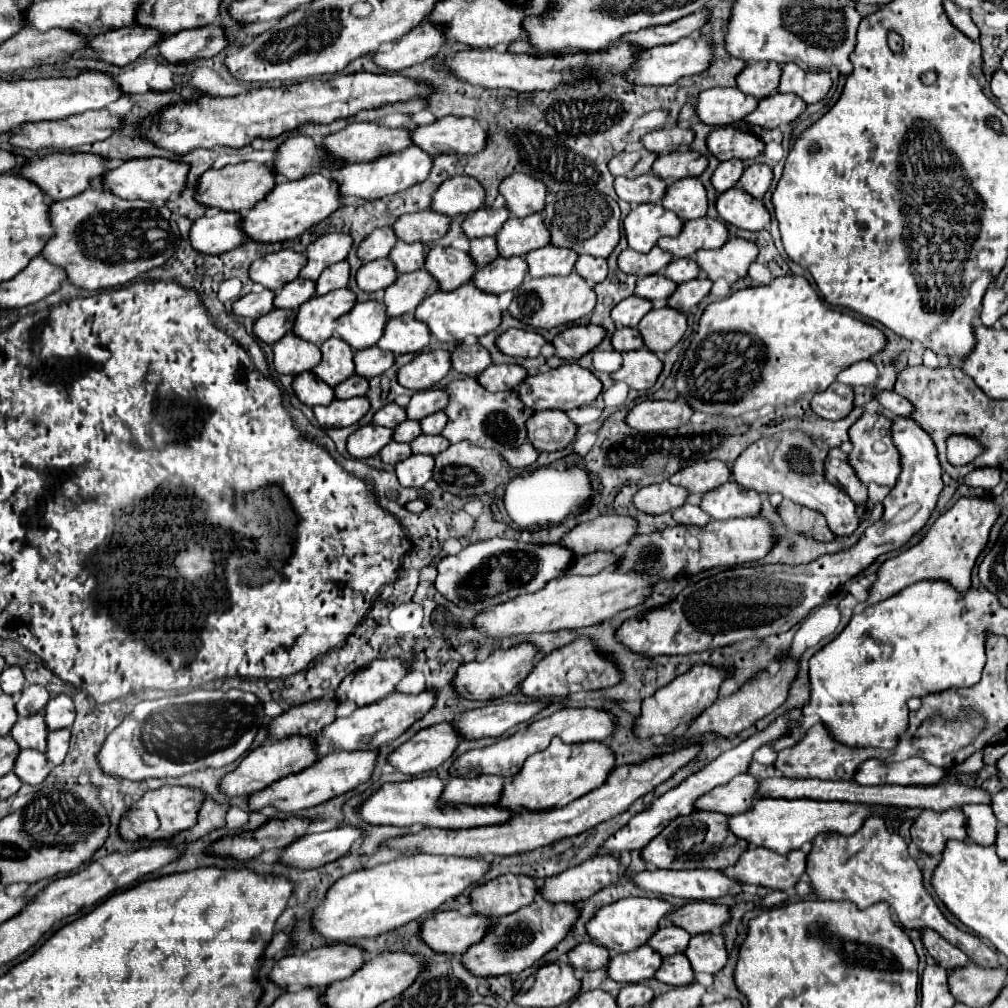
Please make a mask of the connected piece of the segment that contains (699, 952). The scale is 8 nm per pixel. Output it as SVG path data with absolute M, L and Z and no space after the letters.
M709 931L703 935L693 935L685 951L695 973L719 973L727 963L725 937L721 931Z

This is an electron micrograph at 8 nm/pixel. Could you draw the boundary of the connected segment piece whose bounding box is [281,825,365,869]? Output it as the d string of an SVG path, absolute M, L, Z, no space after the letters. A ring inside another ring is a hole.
M343 825L339 829L325 831L325 833L305 835L287 847L281 861L301 869L321 867L325 863L331 863L347 855L351 845L361 841L363 837L365 837L363 829L353 825Z

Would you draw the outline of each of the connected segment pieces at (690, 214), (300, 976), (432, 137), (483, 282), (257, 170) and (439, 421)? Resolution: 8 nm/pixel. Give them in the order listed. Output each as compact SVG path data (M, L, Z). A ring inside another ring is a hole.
M679 179L667 187L663 207L675 211L683 221L707 215L707 191L699 179Z
M331 943L305 951L303 955L283 957L281 961L275 963L271 971L271 979L281 987L329 987L335 981L351 977L363 965L365 965L365 951L361 947L347 945L347 943Z
M441 117L413 131L413 143L431 153L475 155L487 147L489 133L473 117Z
M499 257L487 267L477 269L473 275L475 287L479 287L485 293L505 293L517 289L525 275L527 275L527 263L523 257Z
M237 163L237 165L227 165L223 169L209 169L203 173L199 181L199 191L197 191L197 201L205 203L207 207L223 209L223 211L237 211L237 213L247 213L253 209L259 201L263 201L269 191L275 187L275 171L271 171L269 165L265 163Z
M443 411L429 415L427 419L421 419L421 427L425 435L439 435L445 425L447 425L447 415Z

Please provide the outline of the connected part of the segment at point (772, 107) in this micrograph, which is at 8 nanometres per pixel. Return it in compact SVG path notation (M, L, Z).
M775 93L767 99L761 99L759 107L751 115L747 115L745 121L751 125L759 125L763 129L777 129L793 123L805 109L807 103L803 103L799 95Z

